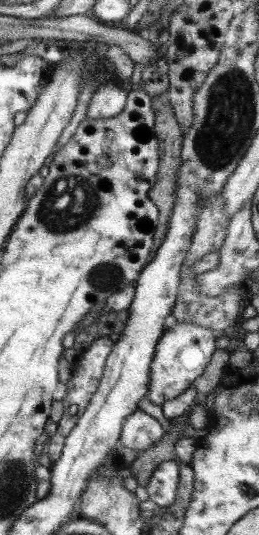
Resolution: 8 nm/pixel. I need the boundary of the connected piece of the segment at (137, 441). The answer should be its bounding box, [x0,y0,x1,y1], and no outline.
[119,410,164,453]

